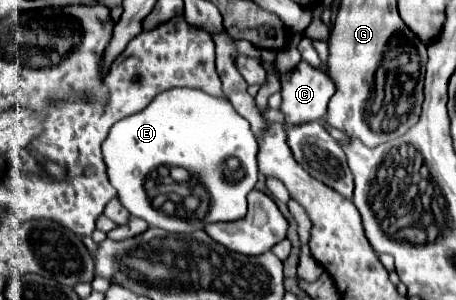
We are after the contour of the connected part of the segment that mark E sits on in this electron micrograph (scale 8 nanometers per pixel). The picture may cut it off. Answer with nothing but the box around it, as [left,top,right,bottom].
[103,87,259,233]

